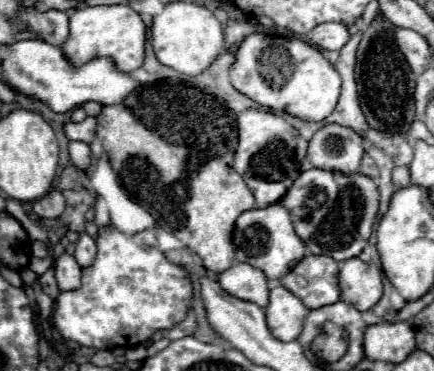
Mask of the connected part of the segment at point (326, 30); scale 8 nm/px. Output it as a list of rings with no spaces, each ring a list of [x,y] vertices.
[[[329,22],[329,24],[319,24],[309,38],[311,44],[321,50],[341,50],[349,40],[349,32],[343,24]]]

